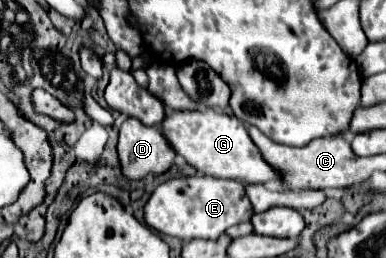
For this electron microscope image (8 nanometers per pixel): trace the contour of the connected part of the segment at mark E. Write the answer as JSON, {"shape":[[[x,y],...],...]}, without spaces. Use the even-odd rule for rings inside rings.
{"shape":[[[179,176],[161,182],[145,204],[145,222],[163,234],[181,240],[217,240],[227,228],[247,222],[253,206],[245,194],[245,186],[237,180],[217,180],[211,176]]]}

